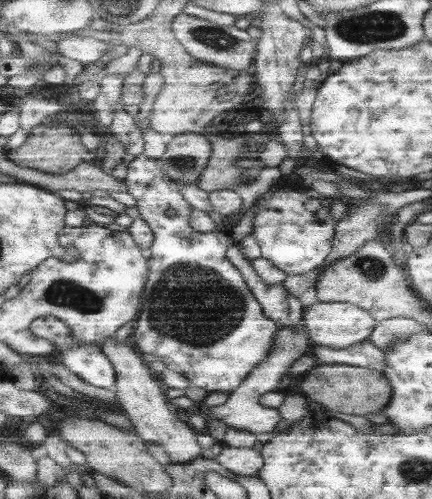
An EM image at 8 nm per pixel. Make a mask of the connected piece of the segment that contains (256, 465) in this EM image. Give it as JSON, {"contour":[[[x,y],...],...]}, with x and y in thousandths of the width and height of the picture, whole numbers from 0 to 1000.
{"contour":[[[519,892],[498,918],[521,940],[563,956],[595,954],[609,940],[609,916],[595,900]]]}

